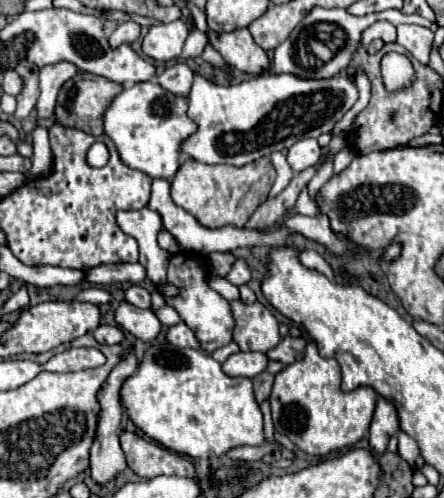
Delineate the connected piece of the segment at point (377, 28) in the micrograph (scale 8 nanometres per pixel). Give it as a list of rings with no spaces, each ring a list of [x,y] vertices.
[[[375,22],[373,26],[369,26],[365,32],[363,32],[363,38],[361,38],[361,44],[363,46],[369,46],[373,40],[385,40],[385,42],[395,42],[397,40],[397,34],[395,34],[395,26],[389,24],[389,22]]]

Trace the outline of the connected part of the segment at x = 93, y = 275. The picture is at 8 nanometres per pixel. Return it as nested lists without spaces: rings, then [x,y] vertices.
[[[101,264],[85,270],[85,282],[89,284],[115,284],[131,282],[139,284],[145,280],[145,268],[141,264]]]

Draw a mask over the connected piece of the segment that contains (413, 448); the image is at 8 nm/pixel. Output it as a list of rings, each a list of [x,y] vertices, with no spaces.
[[[399,432],[399,456],[401,456],[405,462],[409,462],[411,468],[421,468],[421,466],[425,466],[425,460],[423,460],[423,456],[421,456],[421,450],[419,450],[417,442],[415,442],[411,436],[407,436],[405,432]]]

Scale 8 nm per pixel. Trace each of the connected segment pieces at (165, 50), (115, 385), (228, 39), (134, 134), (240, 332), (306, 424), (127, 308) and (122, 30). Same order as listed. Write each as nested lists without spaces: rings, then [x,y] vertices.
[[[175,20],[169,24],[153,24],[143,38],[143,54],[147,58],[167,62],[181,54],[185,38],[189,36],[189,28],[183,20]]]
[[[127,344],[127,352],[125,356],[121,358],[121,362],[111,370],[109,378],[105,380],[105,384],[101,386],[99,394],[97,394],[97,400],[101,404],[101,412],[99,412],[99,420],[97,420],[97,430],[95,430],[95,438],[93,438],[93,444],[91,444],[91,478],[95,482],[107,482],[111,480],[117,472],[125,470],[127,464],[125,464],[125,454],[119,446],[119,424],[121,424],[121,404],[119,404],[119,390],[125,382],[127,376],[131,376],[133,372],[137,370],[137,356],[135,356],[135,350],[131,344]]]
[[[247,28],[229,34],[209,32],[209,40],[233,70],[249,74],[263,74],[269,70],[267,52],[255,44]]]
[[[139,82],[123,88],[123,92],[111,100],[103,114],[103,132],[113,140],[123,164],[145,172],[151,178],[171,180],[175,170],[179,170],[179,146],[187,134],[195,132],[195,122],[187,118],[187,98],[175,98],[175,94],[167,94],[167,90],[163,90],[157,82]]]
[[[235,300],[231,304],[231,310],[235,316],[233,340],[243,352],[267,352],[279,344],[279,322],[261,302],[245,304],[241,300]]]
[[[309,342],[305,356],[285,366],[273,382],[269,398],[273,424],[279,434],[285,434],[299,450],[325,456],[333,450],[341,450],[359,442],[369,430],[375,410],[377,394],[369,386],[361,386],[353,392],[341,392],[339,364],[333,358],[321,358],[315,342]]]
[[[119,302],[115,310],[115,322],[119,328],[135,338],[141,338],[143,342],[155,340],[161,330],[161,322],[151,310],[141,310],[129,302]]]
[[[126,21],[117,26],[117,30],[113,32],[113,38],[109,40],[113,46],[119,46],[123,42],[131,44],[133,40],[137,40],[141,34],[141,26],[134,21]]]

